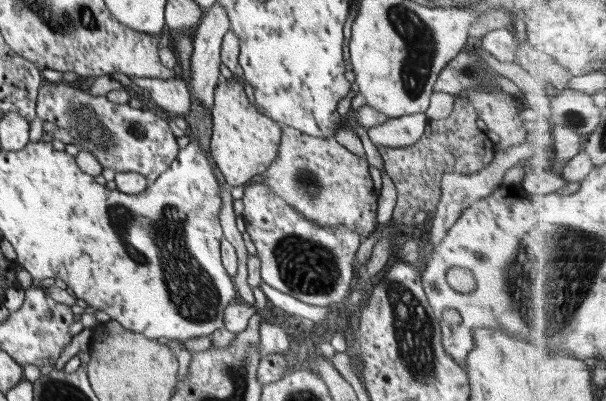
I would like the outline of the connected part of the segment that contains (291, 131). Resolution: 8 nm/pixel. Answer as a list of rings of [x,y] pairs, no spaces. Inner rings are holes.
[[[282,126],[281,142],[276,159],[265,168],[262,183],[272,193],[300,213],[308,222],[318,227],[348,227],[357,231],[362,239],[367,238],[377,227],[379,191],[375,191],[373,180],[368,172],[369,162],[360,155],[353,154],[348,147],[341,146],[336,138],[313,138],[312,135],[298,131],[295,127]]]

